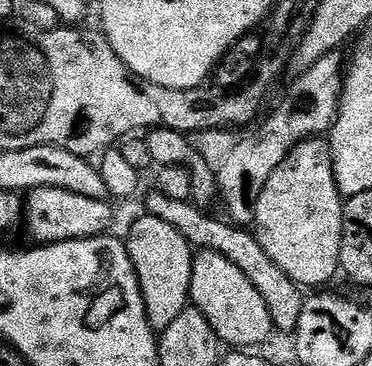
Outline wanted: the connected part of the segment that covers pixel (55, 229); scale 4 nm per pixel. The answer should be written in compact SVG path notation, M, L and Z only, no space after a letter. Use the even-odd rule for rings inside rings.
M38 188L27 191L23 221L28 221L28 234L36 244L54 242L79 242L86 238L98 238L109 233L112 226L112 206L108 200L90 200L90 196L78 196L78 192L66 192L62 188Z

